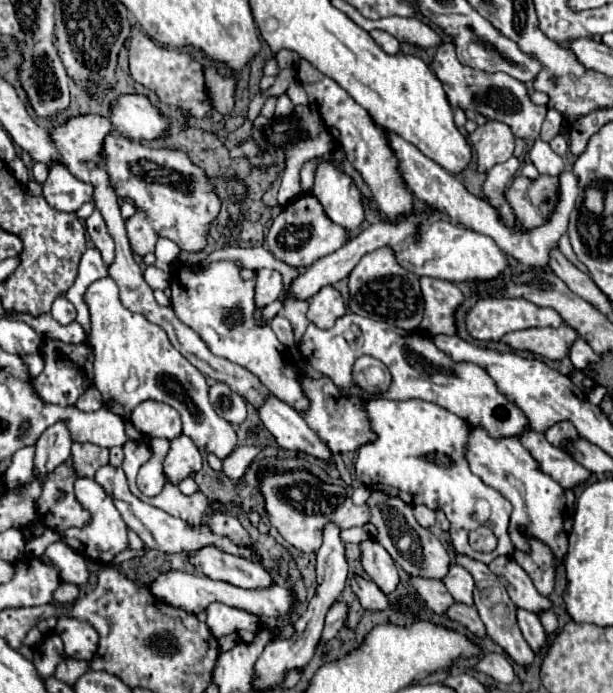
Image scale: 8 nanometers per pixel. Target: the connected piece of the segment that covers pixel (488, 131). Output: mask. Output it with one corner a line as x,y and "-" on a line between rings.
486,121
470,135
472,149
478,157
478,169
490,171
496,163
504,163
514,153
514,135
502,121

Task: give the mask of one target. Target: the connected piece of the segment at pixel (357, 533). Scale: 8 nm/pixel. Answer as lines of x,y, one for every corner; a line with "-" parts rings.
368,523
364,527
350,527
350,529
342,529
340,531
340,537
342,537
342,543
360,543
368,537
376,537
376,529

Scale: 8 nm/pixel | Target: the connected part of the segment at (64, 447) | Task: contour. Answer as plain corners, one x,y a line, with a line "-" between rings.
58,421
42,433
36,441
36,457
34,457
34,475
52,471
60,463
64,463
70,455
70,431
66,429
64,421

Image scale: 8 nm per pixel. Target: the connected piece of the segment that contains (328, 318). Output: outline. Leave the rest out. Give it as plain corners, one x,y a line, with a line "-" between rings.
332,285
322,287
312,299
310,299
310,309
308,309
308,319
322,327
328,329
334,325
334,321
338,317
342,317
346,313
344,307
344,299
340,295
340,291
336,291

